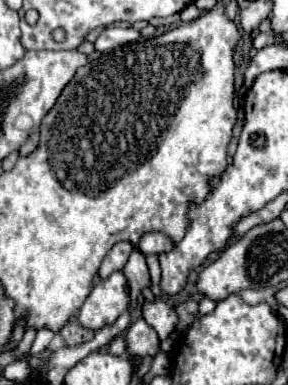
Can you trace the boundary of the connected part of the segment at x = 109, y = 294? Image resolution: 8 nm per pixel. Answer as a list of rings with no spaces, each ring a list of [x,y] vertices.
[[[117,271],[105,281],[99,281],[79,311],[79,323],[87,329],[101,329],[117,321],[121,313],[129,309],[127,277]]]

